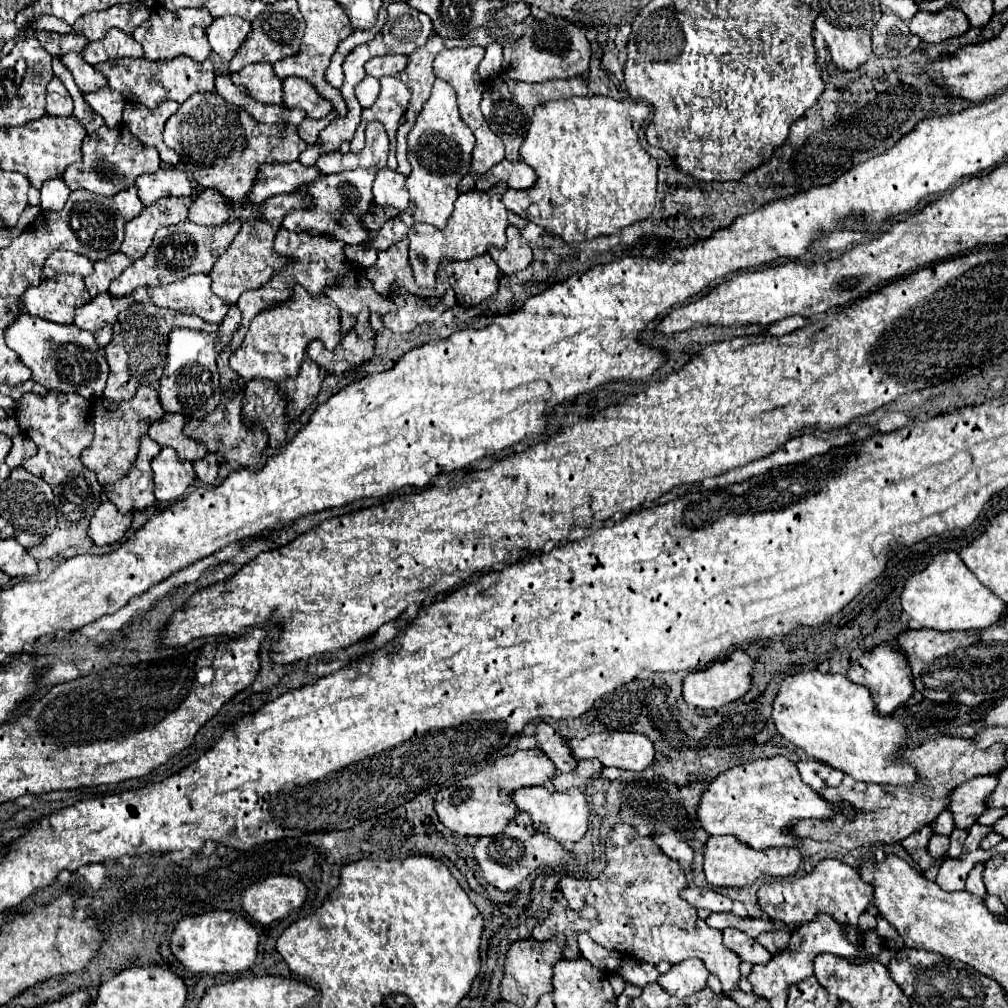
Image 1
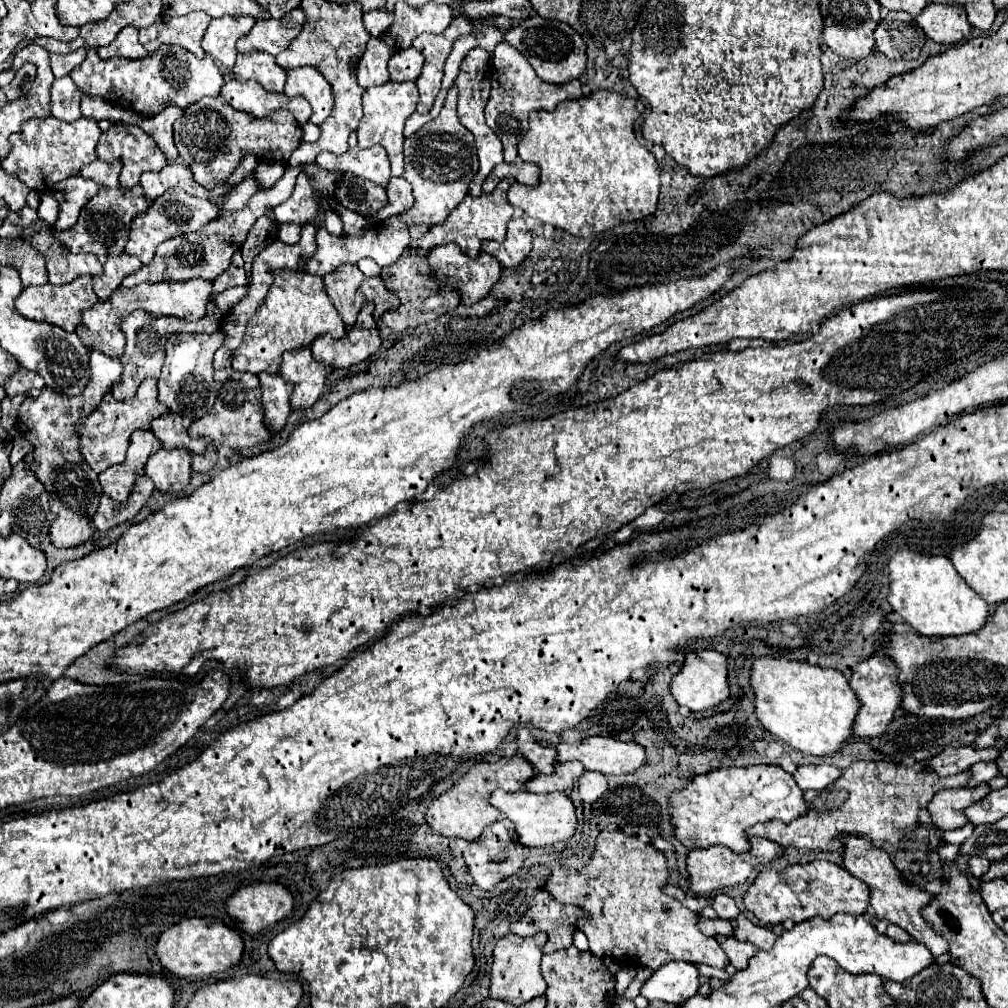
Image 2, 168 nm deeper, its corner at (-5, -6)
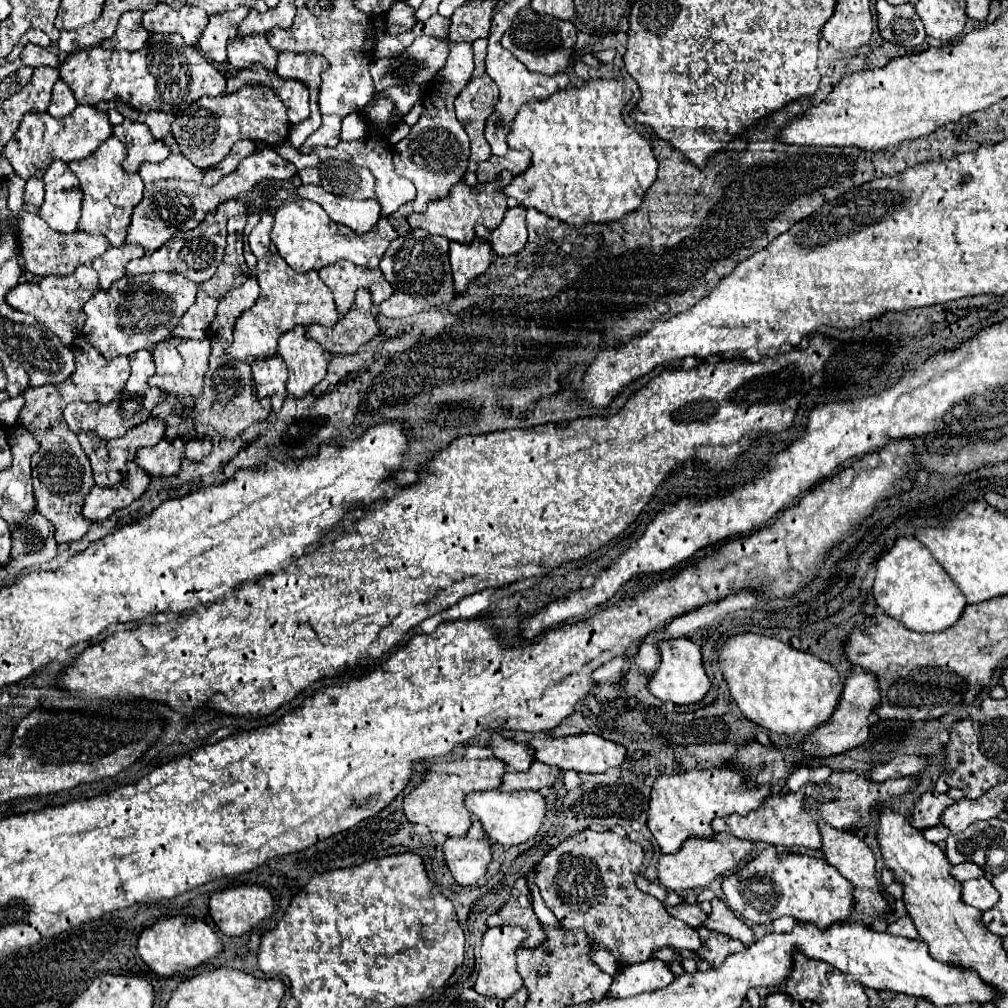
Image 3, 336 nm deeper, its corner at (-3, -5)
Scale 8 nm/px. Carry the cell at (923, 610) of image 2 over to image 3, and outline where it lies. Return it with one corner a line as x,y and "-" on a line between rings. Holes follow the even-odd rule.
911,536
897,538
889,548
889,552
885,552
877,560
873,598
887,616
903,622
909,630
915,630
915,632
947,630
959,620
967,604
963,594
953,586
951,578
935,562
931,552

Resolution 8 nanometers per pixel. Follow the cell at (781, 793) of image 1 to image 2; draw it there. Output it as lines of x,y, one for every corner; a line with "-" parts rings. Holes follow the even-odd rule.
779,765
715,769
691,779
691,783
687,783
683,791
673,793
669,801
675,837
689,849
725,845
735,853
743,853
749,851
747,829
755,823
767,823
773,819
791,823
807,813
803,791

